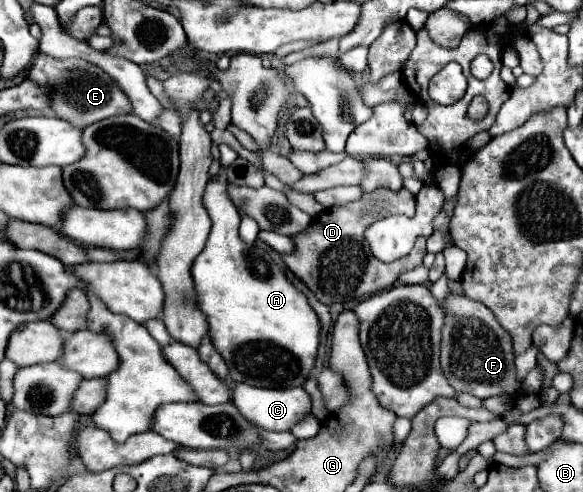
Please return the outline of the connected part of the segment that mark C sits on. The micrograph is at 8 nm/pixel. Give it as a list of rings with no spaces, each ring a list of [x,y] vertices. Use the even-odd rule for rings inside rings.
[[[240,383],[234,387],[234,405],[242,411],[242,415],[246,415],[252,423],[258,423],[258,427],[266,431],[290,431],[298,421],[302,421],[312,411],[312,399],[304,391],[304,387],[262,389]]]

